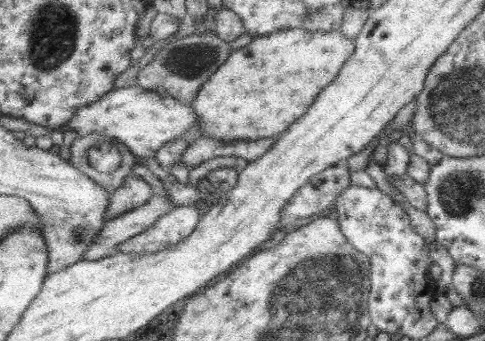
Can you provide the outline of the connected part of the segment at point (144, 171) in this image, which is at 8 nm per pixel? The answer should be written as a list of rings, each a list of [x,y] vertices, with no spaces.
[[[137,164],[134,166],[134,172],[136,175],[144,178],[154,189],[153,198],[143,206],[136,208],[134,211],[125,213],[123,216],[111,219],[108,221],[106,229],[102,235],[97,239],[97,242],[93,243],[93,246],[89,249],[89,252],[85,255],[84,260],[103,260],[104,258],[116,255],[120,244],[123,244],[129,239],[135,238],[144,232],[147,232],[156,222],[159,222],[160,218],[163,218],[166,214],[169,214],[176,204],[172,201],[169,191],[165,188],[163,180],[159,176],[151,172],[149,166]]]

